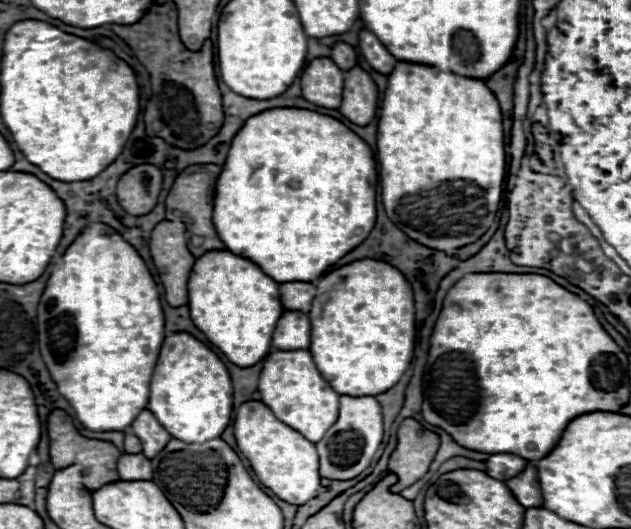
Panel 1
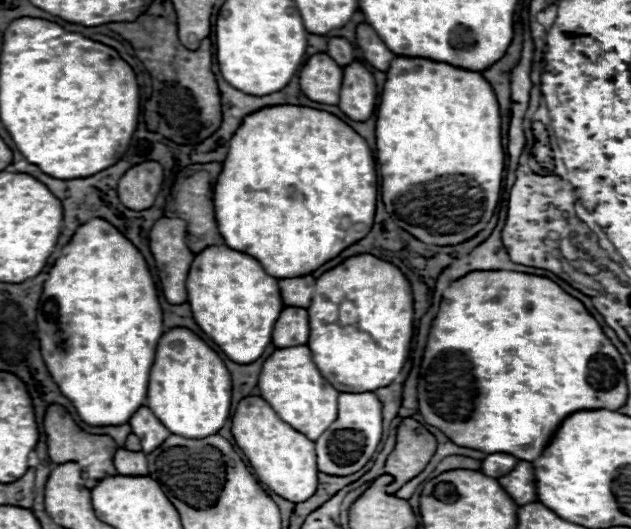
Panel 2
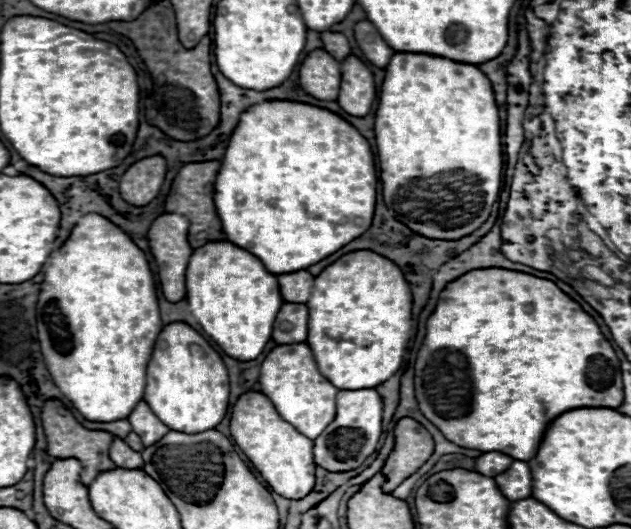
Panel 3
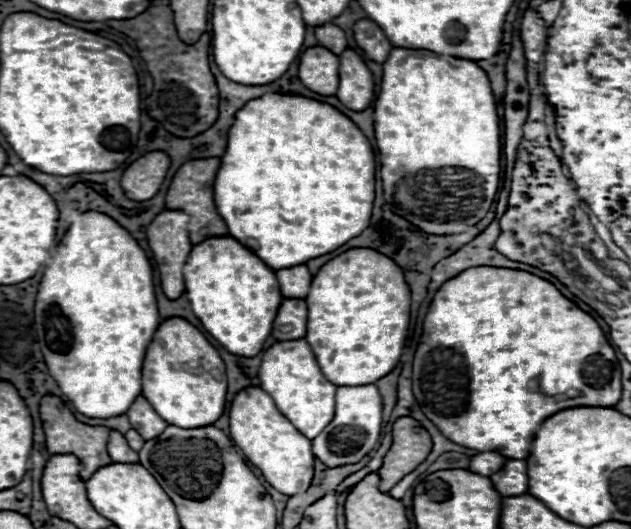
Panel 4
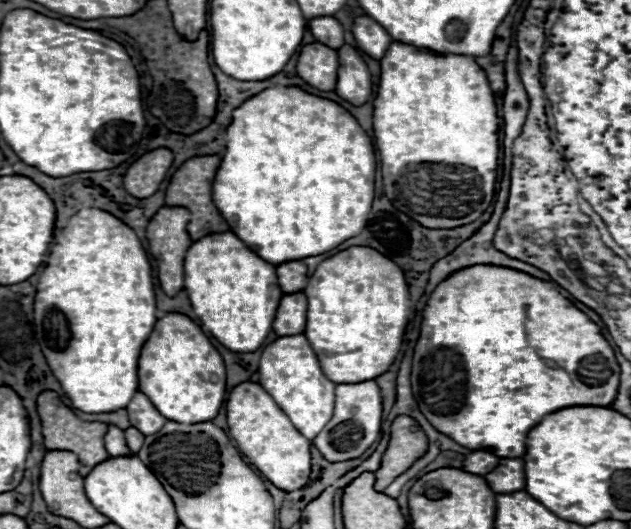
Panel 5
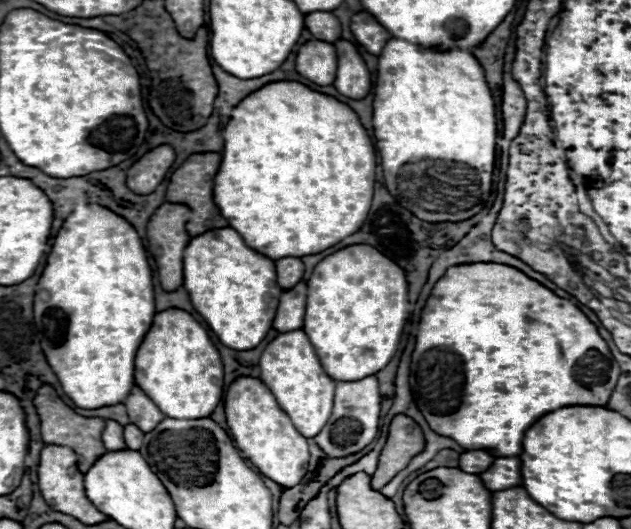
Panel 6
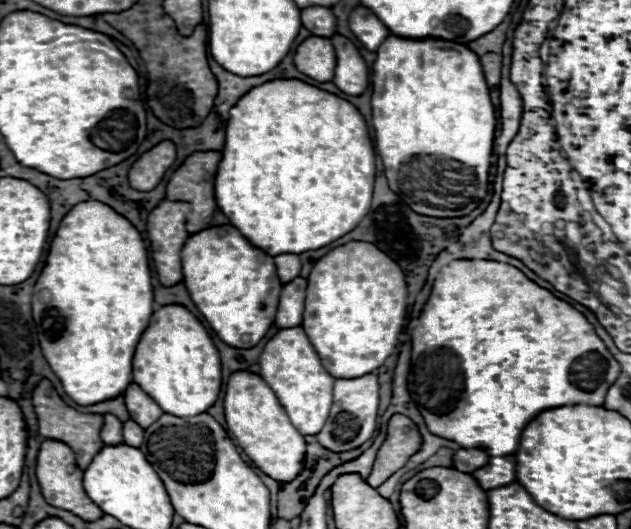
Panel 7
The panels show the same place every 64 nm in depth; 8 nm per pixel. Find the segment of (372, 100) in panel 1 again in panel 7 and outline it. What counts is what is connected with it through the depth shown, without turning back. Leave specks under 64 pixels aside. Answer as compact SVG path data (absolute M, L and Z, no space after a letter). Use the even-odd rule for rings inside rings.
M332 36L332 44L336 50L338 68L334 72L334 84L350 96L360 96L368 88L368 66L360 56L358 48L344 36Z

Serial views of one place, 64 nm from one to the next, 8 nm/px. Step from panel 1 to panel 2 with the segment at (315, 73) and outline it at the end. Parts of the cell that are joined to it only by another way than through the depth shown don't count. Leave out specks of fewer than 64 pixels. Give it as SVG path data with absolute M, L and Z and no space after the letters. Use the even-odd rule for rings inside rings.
M314 54L300 70L300 88L306 98L320 104L338 104L342 68L328 54Z

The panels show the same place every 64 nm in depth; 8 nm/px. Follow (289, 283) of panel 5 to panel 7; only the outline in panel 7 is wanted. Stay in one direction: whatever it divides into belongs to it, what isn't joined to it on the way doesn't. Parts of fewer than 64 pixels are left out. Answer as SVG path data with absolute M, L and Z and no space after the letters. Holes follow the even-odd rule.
M280 254L280 256L274 256L274 260L276 260L278 278L280 278L282 284L288 284L296 276L300 276L302 264L300 264L300 256L298 254Z

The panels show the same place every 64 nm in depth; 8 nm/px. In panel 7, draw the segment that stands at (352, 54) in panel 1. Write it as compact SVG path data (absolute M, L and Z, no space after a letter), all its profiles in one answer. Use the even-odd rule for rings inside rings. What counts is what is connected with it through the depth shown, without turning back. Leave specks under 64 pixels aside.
M306 8L302 16L302 26L308 28L314 36L332 38L336 34L336 16L328 8Z

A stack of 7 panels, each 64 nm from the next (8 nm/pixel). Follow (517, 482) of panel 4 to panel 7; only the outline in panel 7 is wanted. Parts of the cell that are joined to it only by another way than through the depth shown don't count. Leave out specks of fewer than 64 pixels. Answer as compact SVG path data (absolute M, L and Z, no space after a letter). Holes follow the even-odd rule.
M492 456L490 462L480 468L478 472L472 472L476 476L476 480L480 482L480 486L484 490L492 490L492 488L500 488L500 486L508 486L516 482L516 458L514 456Z

